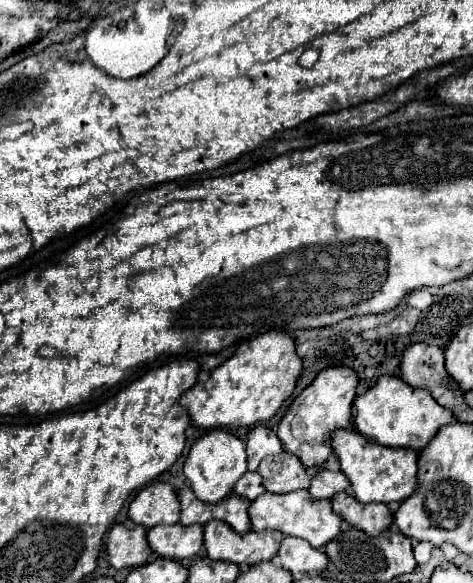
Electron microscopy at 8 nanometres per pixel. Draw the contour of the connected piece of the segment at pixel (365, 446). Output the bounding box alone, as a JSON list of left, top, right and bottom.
[332,429,418,503]

